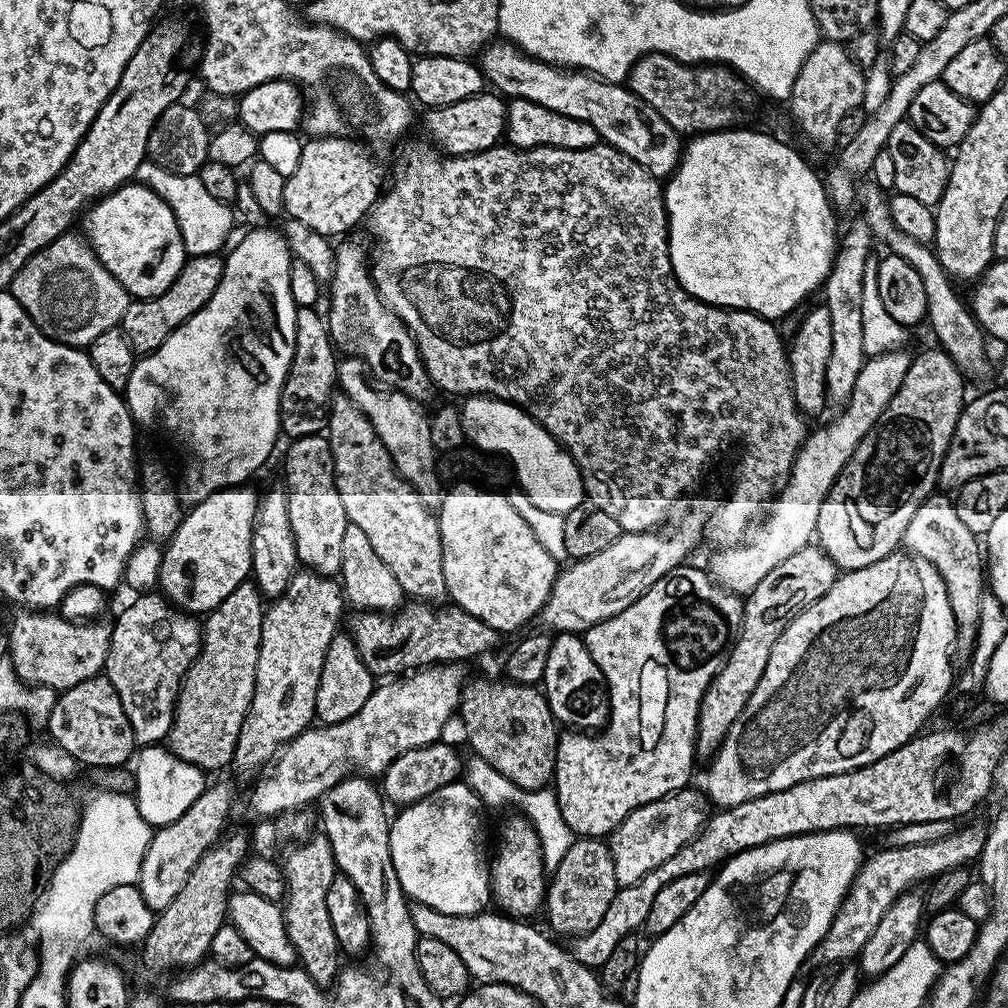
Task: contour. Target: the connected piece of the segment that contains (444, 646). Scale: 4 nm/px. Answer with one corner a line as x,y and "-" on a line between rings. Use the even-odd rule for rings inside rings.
408,602
391,614
363,610
355,613
350,635
373,677
396,678
441,662
469,662
475,656
494,651
502,640
498,630
486,626
486,622
466,610
449,606
432,613
428,608
431,607
424,602

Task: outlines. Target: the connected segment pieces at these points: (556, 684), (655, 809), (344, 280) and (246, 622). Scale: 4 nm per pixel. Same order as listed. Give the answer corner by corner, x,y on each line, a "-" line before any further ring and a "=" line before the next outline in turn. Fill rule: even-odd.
562,632
552,636
550,654
547,655
542,691
557,725
568,730
588,734
603,729
608,723
608,683
590,650
584,644
583,635
=
689,786
679,792
670,792
668,795
650,802
646,806
638,806
610,833
610,847
614,858
614,878
618,878
621,888
638,882
654,866
662,866
666,858
678,854
686,842
698,835
703,829
704,821
710,815
710,801
703,791
=
356,244
339,245
336,248
334,274
330,281
332,293
328,296
328,334
333,345
341,353
364,361
364,367
381,385
395,388
412,400
424,402
434,385
408,327
384,305
376,292
376,283
370,275
366,252
=
245,582
230,594
214,611
207,613
202,624
202,639
198,658
190,666
180,684
176,699
176,713
172,728
168,731
166,747
178,758
205,770
228,768
232,763
234,746
238,742
238,730
246,718
250,698
254,698
254,682
258,670
258,650
262,642
262,622
266,611
265,597
251,582

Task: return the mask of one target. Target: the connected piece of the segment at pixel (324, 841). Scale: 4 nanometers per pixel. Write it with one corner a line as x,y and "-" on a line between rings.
323,834
309,835
307,840
289,848
292,849
289,850
288,857
282,860
286,889
286,895
282,901
282,911
286,934
290,934
290,942
296,951
299,967
303,968
306,974
310,974
310,978
316,984
331,986
336,983
342,967
340,943
334,934
334,926
330,922
330,910
326,910
326,890
330,890
330,882
334,882
334,878
338,874
336,859
332,857
332,847
328,837

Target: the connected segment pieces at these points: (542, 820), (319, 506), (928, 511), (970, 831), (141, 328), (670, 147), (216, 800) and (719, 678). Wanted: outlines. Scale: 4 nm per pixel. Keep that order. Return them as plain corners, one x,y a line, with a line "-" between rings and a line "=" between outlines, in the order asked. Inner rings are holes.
475,754
467,757
464,768
464,782
485,806
498,808
500,806
514,806
519,813
525,815
531,821
536,832
539,834
540,849
543,852
545,869
551,870
562,862
563,855
569,850
574,839
574,833
562,818
561,808
558,806
556,793
553,789
525,789
510,782
505,775
494,769
482,757
=
327,435
298,436
289,444
292,445
288,448
288,457
284,460
284,468
288,471
288,484
286,483
286,491
288,494
288,509
290,510
290,530
294,530
294,546
298,550
298,558
305,569
318,572
322,576
335,577
342,566
342,538
346,535
346,526
349,522
346,518
346,510
342,510
342,498
336,489
336,475
332,473
332,451
328,445
=
933,494
914,510
910,526
906,526
903,547
911,555
924,558
933,564
946,582
950,598
950,610
954,610
956,619
957,653
971,653
976,638
976,626
979,622
979,600
986,591
986,560
982,555
982,544
978,537
962,526
958,519
958,510
951,499
=
968,824
965,828
957,827
946,838
938,838
938,842
897,848
884,846
881,847
881,852
876,852
873,856
871,853
861,863
844,896
844,901
836,912
836,917
832,920
830,930
824,935
822,942
818,942
816,949
808,955
807,963
832,964
835,960
848,962
851,961
848,960
851,956
852,959
859,957
861,950
866,946
866,938
874,934
874,926
878,926
882,914
890,910
890,906
902,893
933,880
946,870
971,865
971,860
972,863
979,861
987,837
988,828
985,825
=
219,255
188,256
178,278
174,278
165,292
145,300
136,298
128,303
119,327
124,329
134,351
137,354
147,354
158,350
158,346
162,346
162,342
166,342
166,338
170,338
170,334
174,334
174,330
182,326
182,322
186,322
194,313
202,310
206,302
210,302
214,290
218,290
218,282
223,273
224,262
=
503,38
489,43
479,53
478,67
484,73
485,81
505,97
538,102
538,106
566,114
566,118
590,122
603,143
626,154
626,158
634,158
638,166
654,177
667,178
680,164
681,133
676,132
674,126
670,126
670,122
666,122
666,118
654,110
654,106
638,98
638,94
631,92
623,83
611,84
609,80
601,80
599,76
587,72
536,60
=
226,784
209,785
198,800
186,810
186,814
165,827
157,829
152,836
150,846
142,860
142,870
139,871
137,887
146,904
152,911
159,912
171,904
179,890
185,885
190,870
206,850
221,839
227,829
234,796
=
809,546
798,550
798,554
790,554
790,558
786,558
786,562
774,566
774,570
770,570
770,574
766,574
766,578
762,578
762,582
758,582
758,586
754,586
754,590
748,593
744,600
740,633
734,642
730,658
726,662
726,666
722,666
722,670
718,670
718,674
712,679
710,686
706,686
706,694
702,694
700,713
696,719
696,756
699,759
702,758
704,762
708,762
715,756
716,751
722,746
724,736
730,730
730,726
734,726
738,714
742,714
742,710
746,710
746,702
750,702
750,694
754,694
754,686
758,686
758,682
766,670
766,662
770,662
770,650
774,650
774,642
778,642
778,638
784,633
786,626
790,626
790,622
798,613
806,610
814,602
818,602
818,598
822,598
822,594
826,594
826,590
830,590
830,586
834,586
837,575
836,563
819,546

